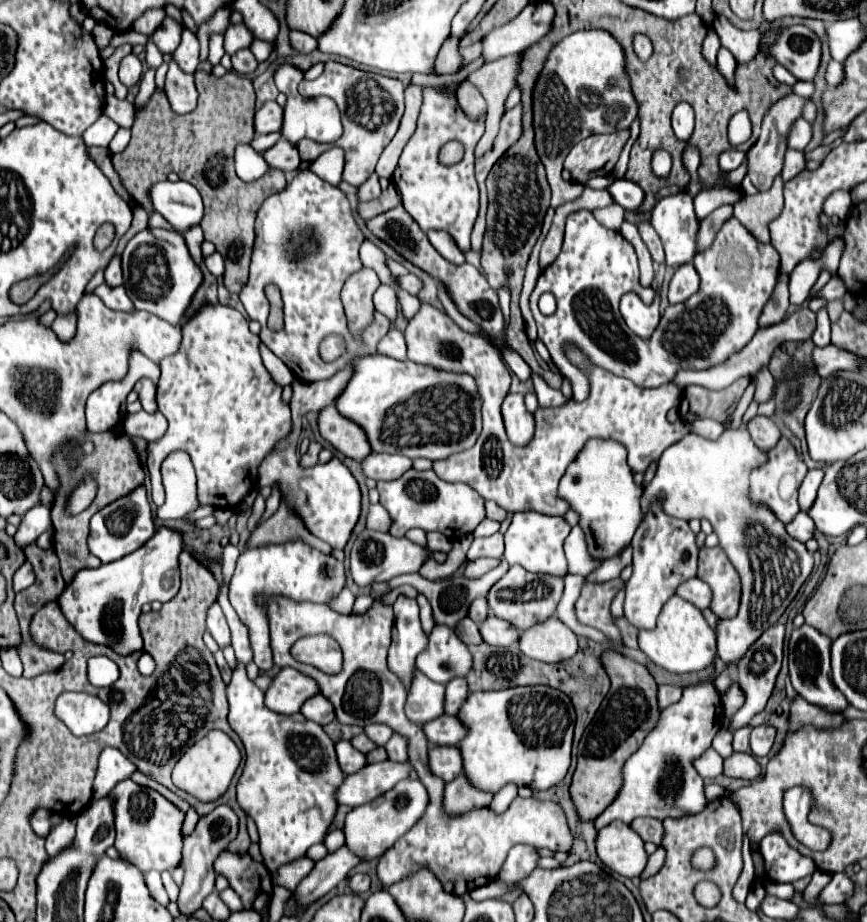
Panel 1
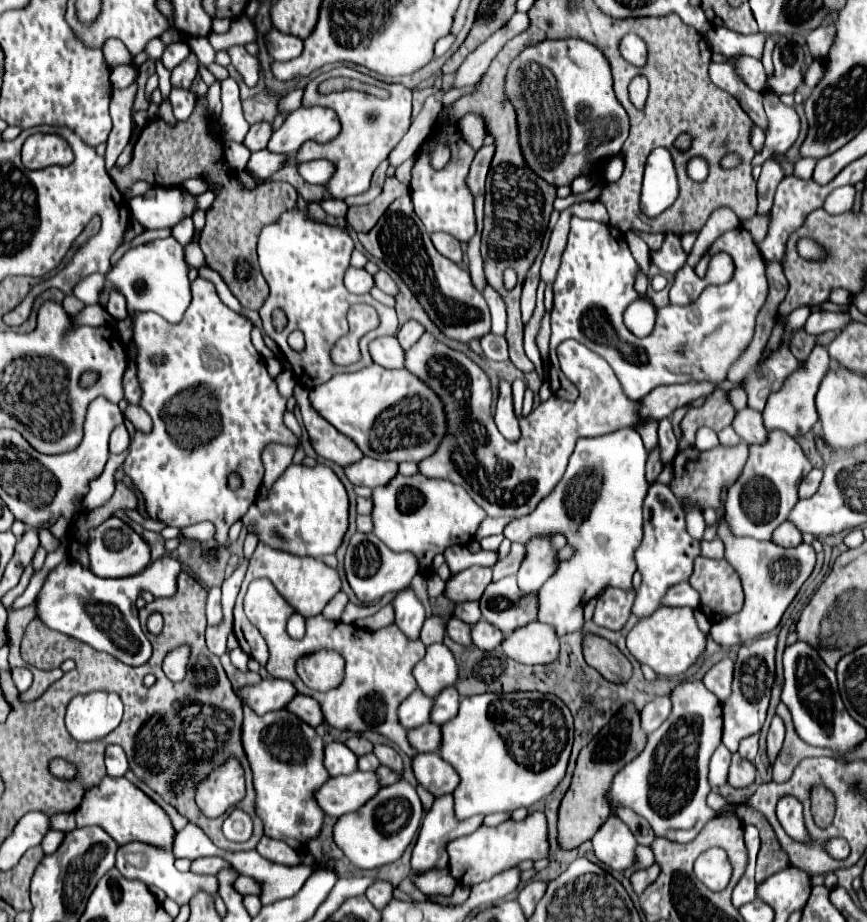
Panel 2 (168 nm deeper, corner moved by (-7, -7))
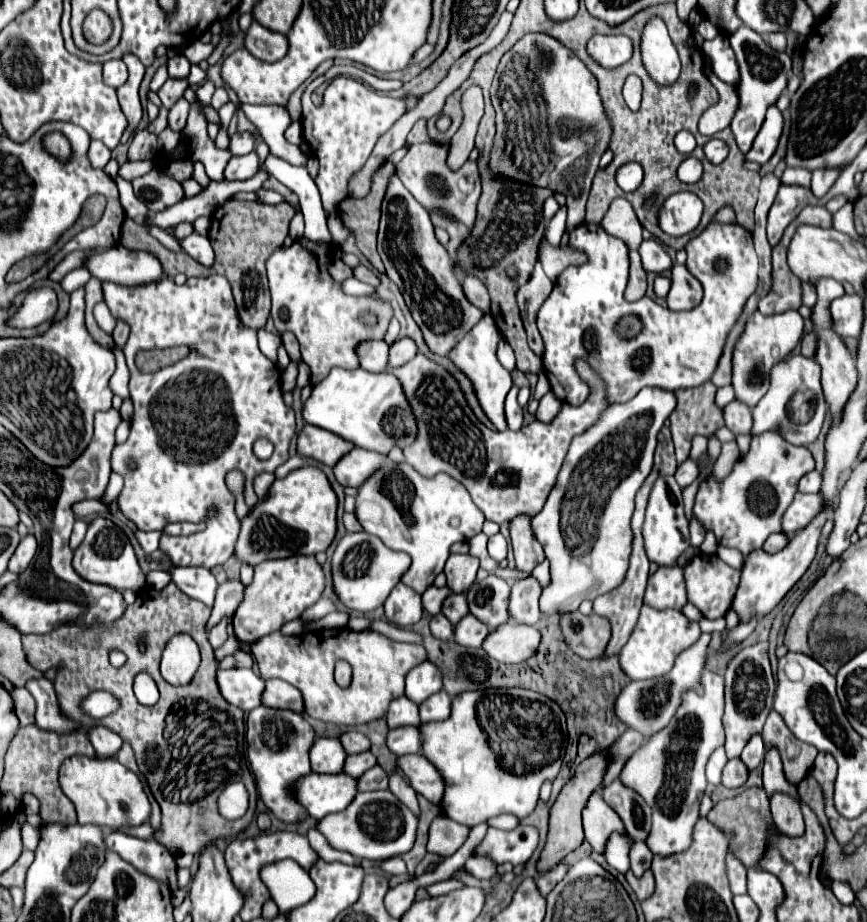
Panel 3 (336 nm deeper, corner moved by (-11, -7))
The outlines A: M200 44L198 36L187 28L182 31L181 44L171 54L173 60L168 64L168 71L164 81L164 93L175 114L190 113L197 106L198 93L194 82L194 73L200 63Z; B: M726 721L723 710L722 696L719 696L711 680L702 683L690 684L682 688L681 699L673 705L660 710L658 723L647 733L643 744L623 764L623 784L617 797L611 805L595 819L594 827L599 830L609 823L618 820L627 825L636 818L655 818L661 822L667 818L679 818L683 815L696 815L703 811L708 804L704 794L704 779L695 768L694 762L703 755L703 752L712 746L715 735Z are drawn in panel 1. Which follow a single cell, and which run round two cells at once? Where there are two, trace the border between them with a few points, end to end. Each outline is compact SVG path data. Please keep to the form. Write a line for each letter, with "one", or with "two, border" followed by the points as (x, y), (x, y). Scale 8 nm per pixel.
A: two, border (173, 59), (181, 69), (193, 74)
B: one

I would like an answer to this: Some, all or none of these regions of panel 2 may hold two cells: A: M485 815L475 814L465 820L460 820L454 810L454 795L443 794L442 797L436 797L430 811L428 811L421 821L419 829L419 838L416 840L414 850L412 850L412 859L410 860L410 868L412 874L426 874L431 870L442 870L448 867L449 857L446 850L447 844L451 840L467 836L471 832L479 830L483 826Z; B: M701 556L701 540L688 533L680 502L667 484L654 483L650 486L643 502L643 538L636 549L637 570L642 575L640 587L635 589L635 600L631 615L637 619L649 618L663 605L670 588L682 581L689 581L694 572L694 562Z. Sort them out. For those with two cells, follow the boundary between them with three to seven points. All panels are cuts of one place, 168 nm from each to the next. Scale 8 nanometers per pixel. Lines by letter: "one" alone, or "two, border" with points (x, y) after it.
A: one
B: one

